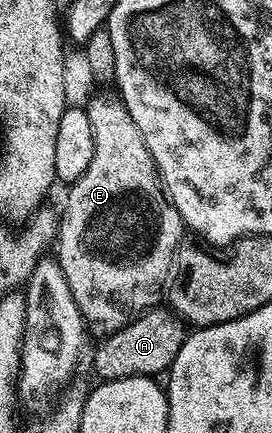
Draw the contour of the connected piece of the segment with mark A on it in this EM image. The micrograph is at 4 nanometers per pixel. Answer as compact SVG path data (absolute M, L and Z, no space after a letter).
M167 307L149 309L125 327L106 334L100 340L103 342L95 349L95 369L104 382L116 381L119 377L155 377L166 374L177 351L183 346L184 336L185 325L178 313Z

